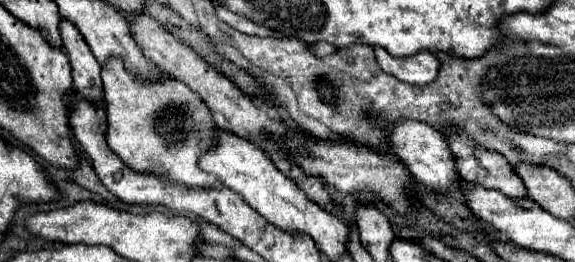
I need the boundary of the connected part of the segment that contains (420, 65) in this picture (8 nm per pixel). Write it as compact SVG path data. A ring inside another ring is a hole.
M374 46L376 60L382 70L408 84L430 84L438 78L440 60L432 52L418 52L408 58L394 58L384 48Z

